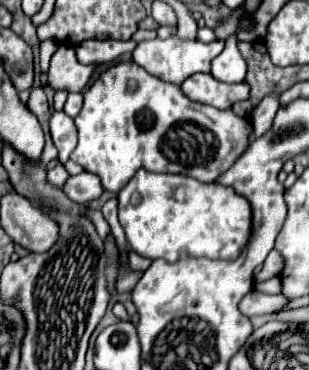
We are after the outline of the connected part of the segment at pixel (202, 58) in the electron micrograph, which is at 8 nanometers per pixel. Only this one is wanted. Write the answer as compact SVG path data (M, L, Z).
M169 36L169 38L153 38L153 40L141 40L135 50L133 50L133 60L143 66L149 74L171 82L175 86L181 86L181 82L185 82L185 78L197 74L197 72L209 72L211 70L211 60L221 54L225 48L223 40L215 40L215 42L199 42L199 40L181 40L179 36Z

